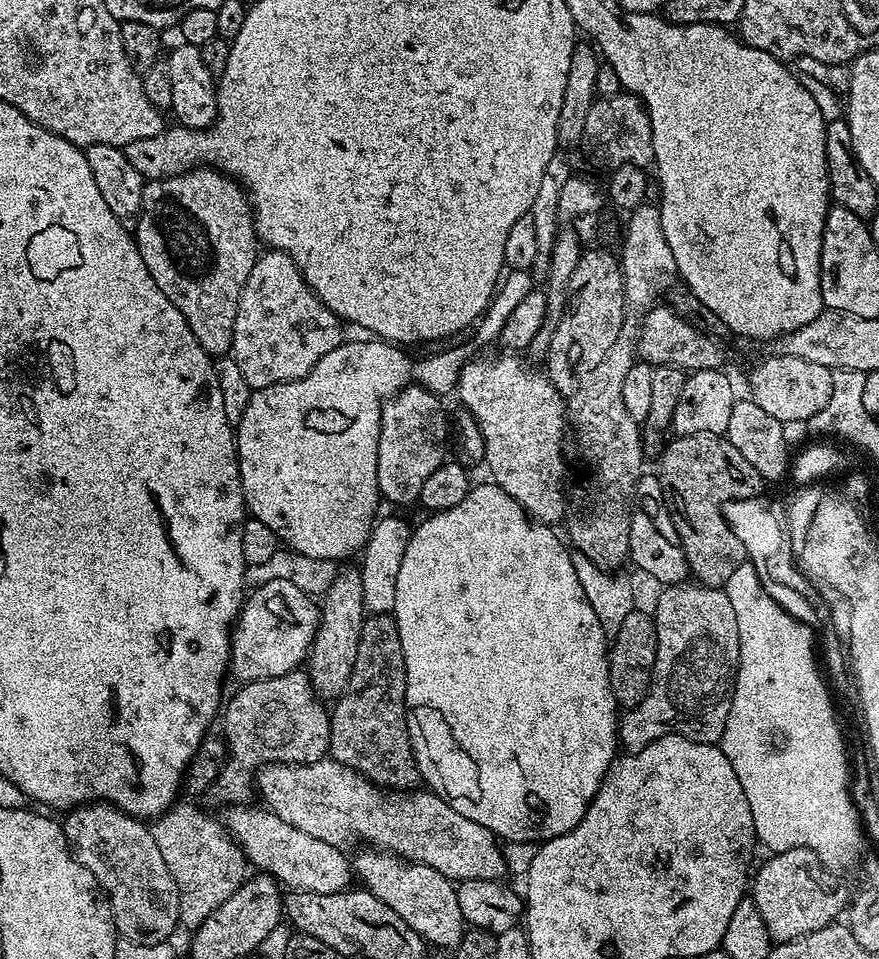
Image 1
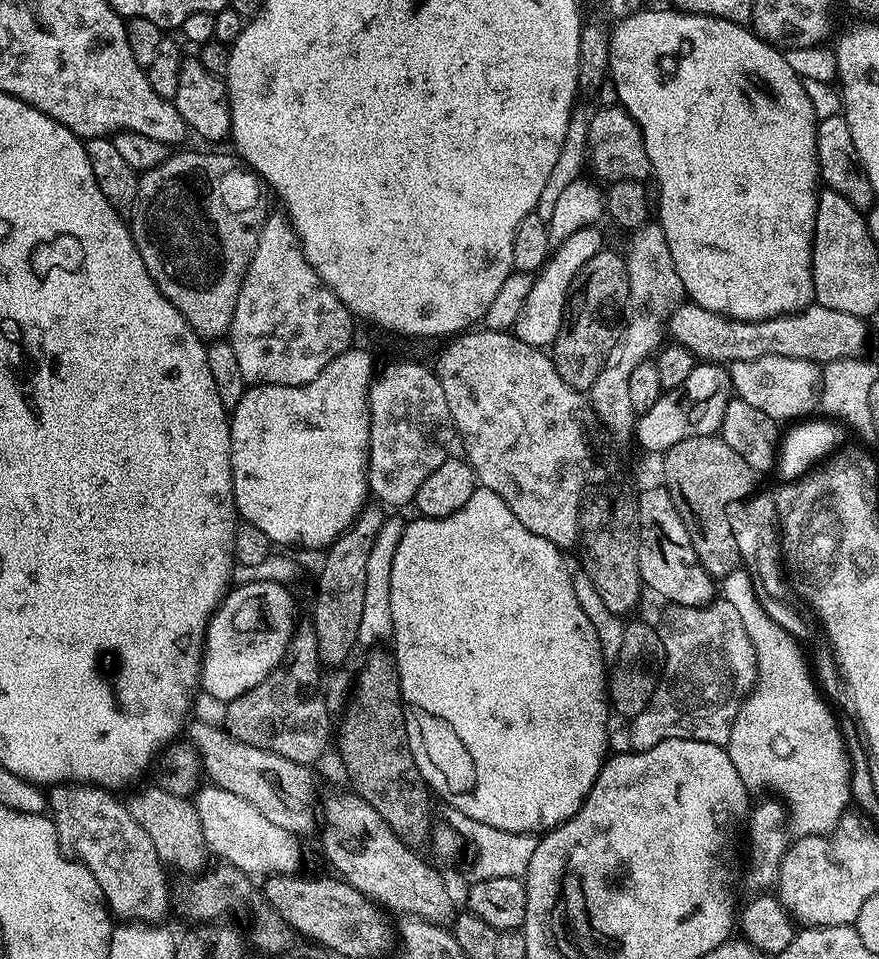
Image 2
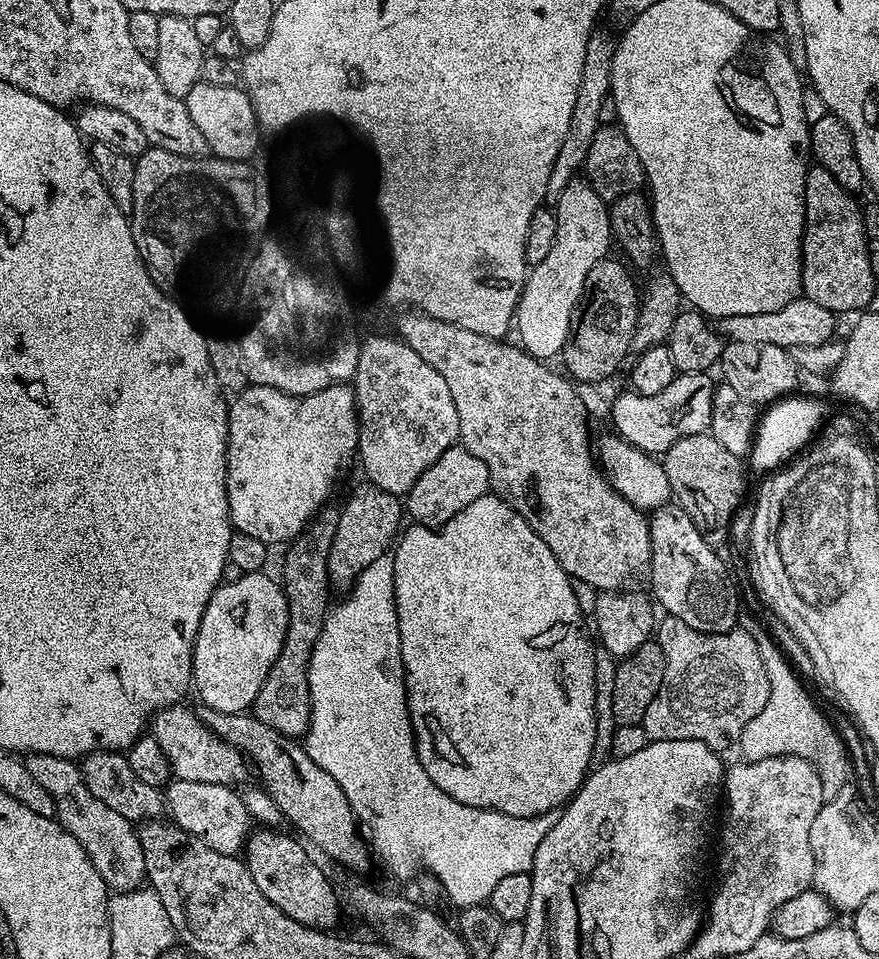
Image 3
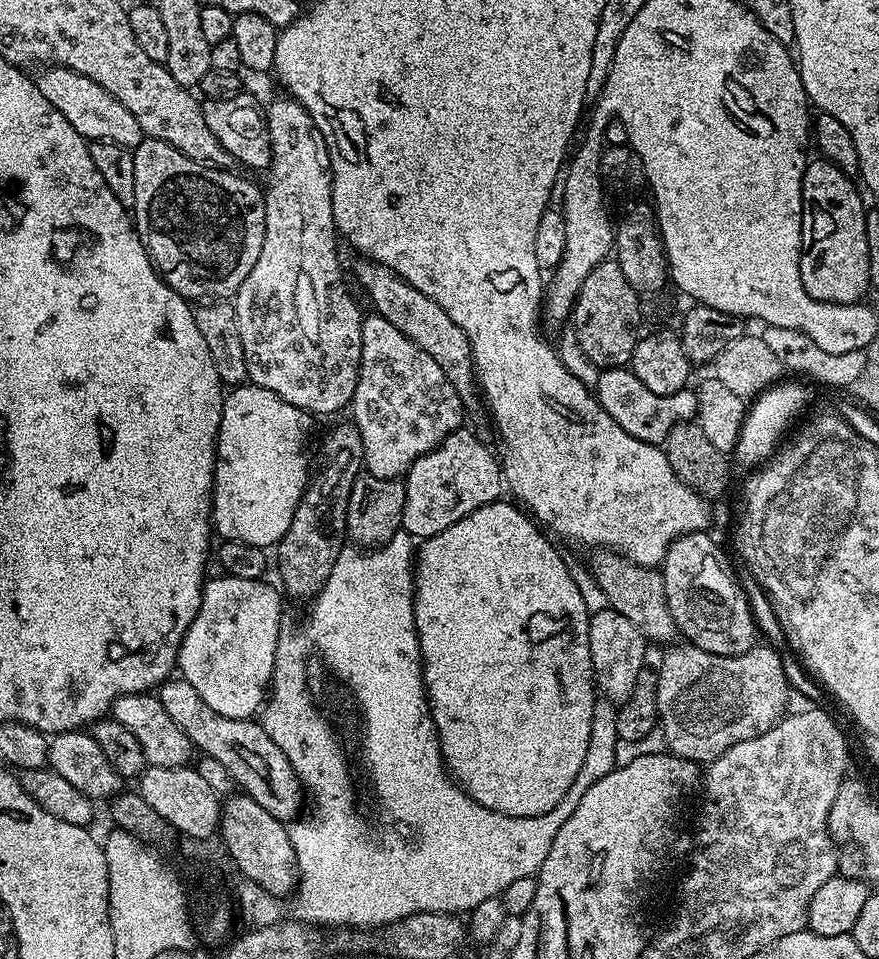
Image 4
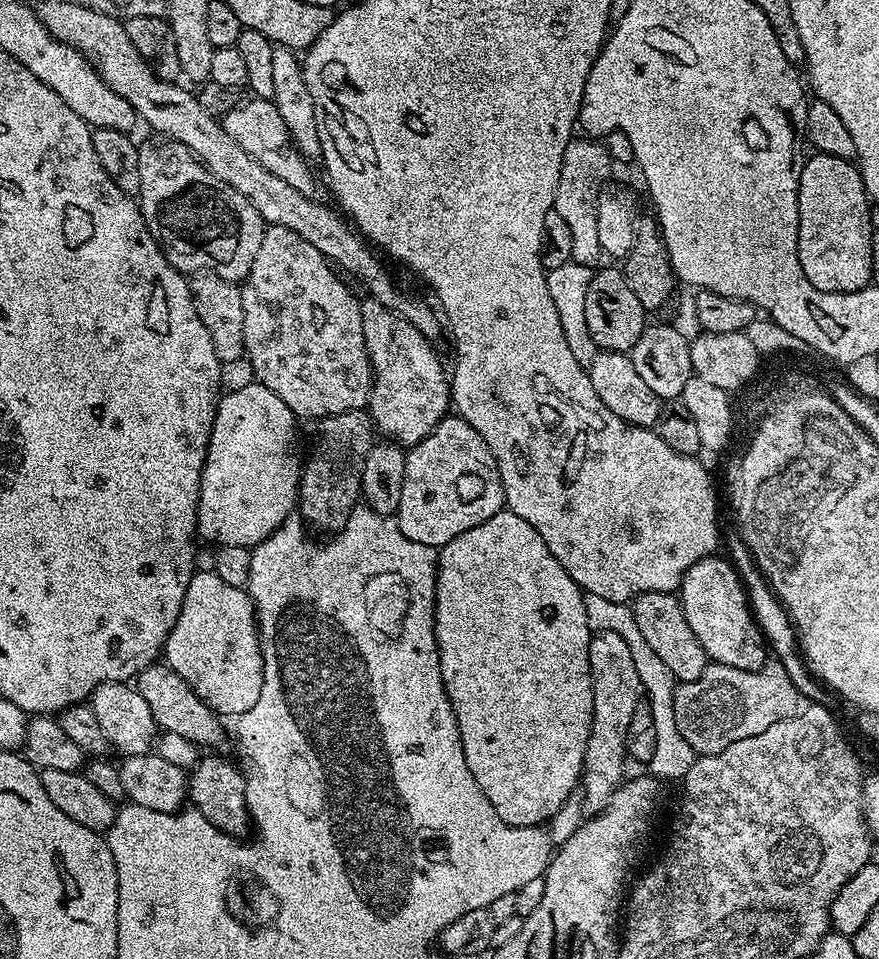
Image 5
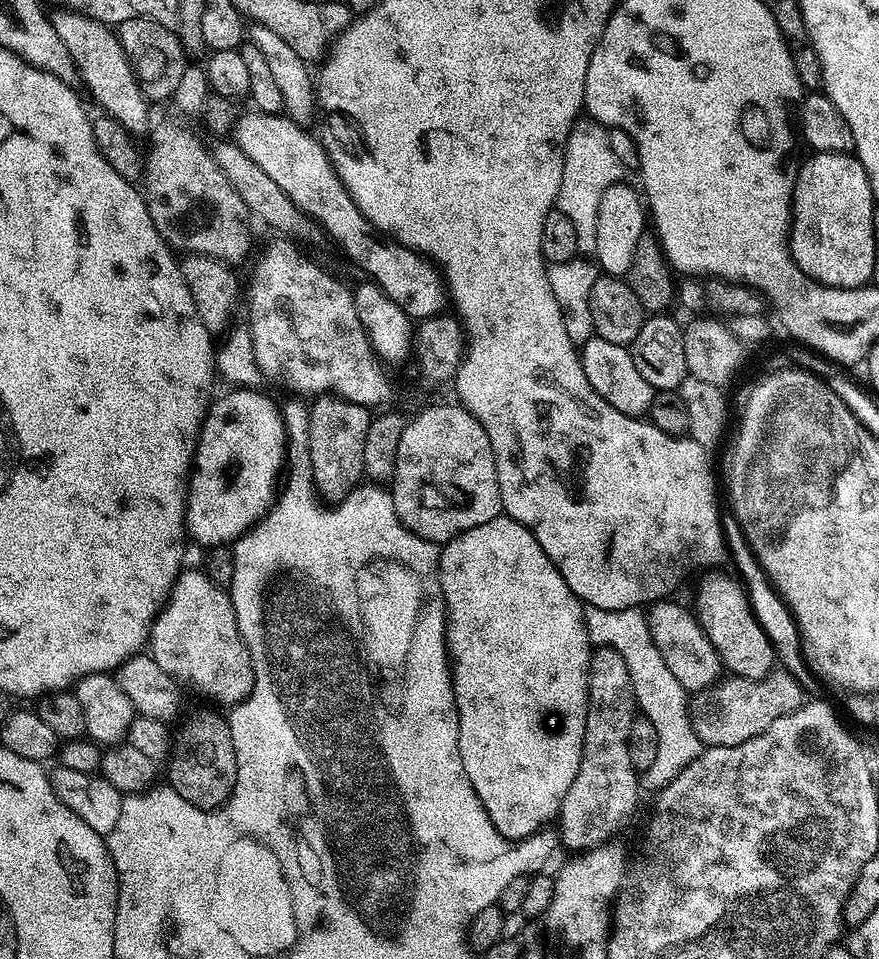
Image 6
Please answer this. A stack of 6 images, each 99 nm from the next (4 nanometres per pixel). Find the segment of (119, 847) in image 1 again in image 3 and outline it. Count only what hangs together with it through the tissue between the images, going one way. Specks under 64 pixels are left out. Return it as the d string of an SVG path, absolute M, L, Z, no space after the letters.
M28 754L23 757L26 770L34 774L34 778L54 798L56 807L55 819L86 850L94 870L108 883L113 893L133 892L145 883L146 862L142 854L140 837L133 821L122 818L115 810L110 810L106 802L94 798L90 790L86 790L84 776L80 773L80 764L74 760L58 758L50 754Z

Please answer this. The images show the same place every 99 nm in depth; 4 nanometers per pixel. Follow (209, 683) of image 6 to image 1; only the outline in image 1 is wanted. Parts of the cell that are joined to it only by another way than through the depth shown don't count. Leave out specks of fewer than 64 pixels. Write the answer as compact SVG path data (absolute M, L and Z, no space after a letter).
M279 580L253 587L247 593L232 630L231 675L233 677L236 675L240 682L247 682L249 680L265 680L297 671L308 659L312 640L316 637L319 626L320 610L317 601L302 590L298 590L298 586Z

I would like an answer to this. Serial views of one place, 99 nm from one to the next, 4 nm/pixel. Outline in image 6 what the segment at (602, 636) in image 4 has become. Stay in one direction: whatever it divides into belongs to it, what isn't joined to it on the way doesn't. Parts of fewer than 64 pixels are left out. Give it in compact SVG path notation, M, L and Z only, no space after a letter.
M600 646L593 651L588 663L588 717L586 718L586 734L582 746L582 762L578 766L578 774L570 790L566 790L566 798L562 798L558 825L558 840L568 848L586 848L596 850L607 845L607 840L631 818L636 812L636 799L642 793L638 783L638 773L630 762L628 739L630 726L636 720L638 709L636 695L630 682L630 672L620 654L607 646Z

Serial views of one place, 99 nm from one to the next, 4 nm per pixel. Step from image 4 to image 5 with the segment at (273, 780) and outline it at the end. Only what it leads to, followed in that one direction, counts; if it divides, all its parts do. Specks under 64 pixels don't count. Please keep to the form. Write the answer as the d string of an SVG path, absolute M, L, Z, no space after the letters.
M157 662L142 669L139 676L135 677L134 686L138 694L142 694L142 698L146 700L146 706L150 708L150 714L160 732L179 734L204 750L219 749L216 747L224 740L221 717L211 712L206 702L202 702L202 698L198 698L192 687L178 674L174 674L167 663Z

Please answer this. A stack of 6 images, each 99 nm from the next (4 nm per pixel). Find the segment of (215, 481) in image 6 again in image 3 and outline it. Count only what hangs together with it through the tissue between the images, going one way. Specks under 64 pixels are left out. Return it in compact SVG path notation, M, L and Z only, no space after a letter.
M347 383L335 384L309 396L287 396L282 390L261 384L252 384L243 392L235 393L228 409L228 473L226 474L226 490L233 529L242 534L250 534L250 538L258 538L263 544L269 546L275 546L275 544L284 546L295 540L312 523L312 517L329 503L328 495L331 494L336 479L343 474L344 467L351 460L353 463L354 453L359 443L360 422L356 414L356 394Z

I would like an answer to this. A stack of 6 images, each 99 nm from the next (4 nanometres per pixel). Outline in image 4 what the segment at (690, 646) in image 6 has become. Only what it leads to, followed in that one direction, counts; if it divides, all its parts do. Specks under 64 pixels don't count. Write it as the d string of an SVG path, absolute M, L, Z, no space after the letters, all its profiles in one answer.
M600 550L593 556L596 557L593 558L592 564L590 563L590 574L596 579L598 586L602 586L602 594L606 594L608 607L622 614L622 618L630 618L630 622L638 626L645 640L653 645L667 645L675 641L678 629L674 622L674 614L670 614L670 602L666 602L663 571L635 564L615 550Z

